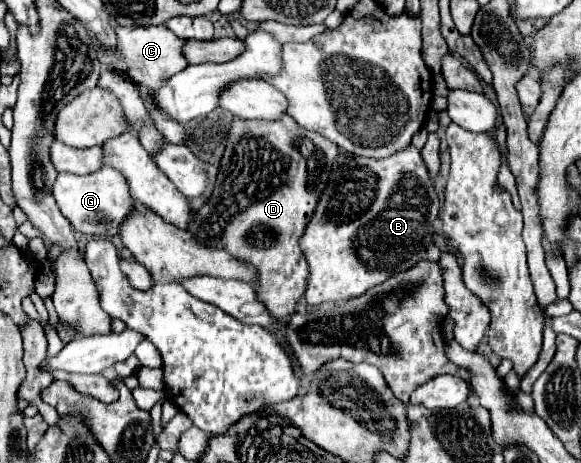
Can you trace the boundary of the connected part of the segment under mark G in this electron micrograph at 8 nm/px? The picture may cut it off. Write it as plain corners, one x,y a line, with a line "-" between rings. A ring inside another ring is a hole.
102,166
98,172
76,176
60,172
54,184
54,198
58,202
58,208
62,216
72,224
74,230
98,238
114,238
120,234
120,224
134,212
134,198
130,196
130,188
126,178
110,168

